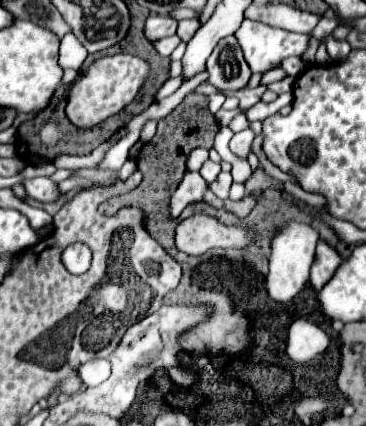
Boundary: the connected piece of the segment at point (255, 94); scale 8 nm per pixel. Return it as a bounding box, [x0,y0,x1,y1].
[223,84,265,110]

